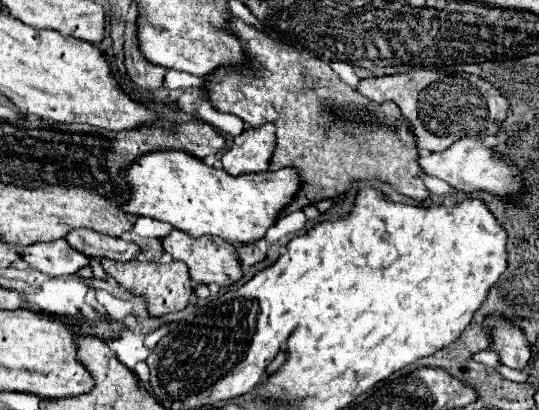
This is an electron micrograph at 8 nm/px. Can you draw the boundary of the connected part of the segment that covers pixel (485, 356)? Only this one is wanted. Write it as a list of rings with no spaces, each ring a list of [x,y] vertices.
[[[491,350],[477,352],[473,360],[475,360],[475,362],[481,362],[481,364],[485,364],[485,366],[491,366],[491,368],[495,368],[495,366],[499,364],[499,358],[495,358],[495,352],[491,352]]]

